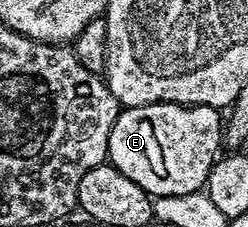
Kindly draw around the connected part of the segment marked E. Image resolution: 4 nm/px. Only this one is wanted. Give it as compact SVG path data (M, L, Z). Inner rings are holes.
M156 102L155 104L147 104L146 106L126 106L118 113L115 124L111 128L111 136L109 137L109 157L108 161L119 172L123 172L123 176L127 176L127 180L135 180L135 184L139 184L139 188L146 190L153 198L162 198L163 196L187 196L188 194L196 194L208 183L209 173L213 167L213 163L219 157L219 151L223 146L223 114L216 106L180 106L174 102Z

